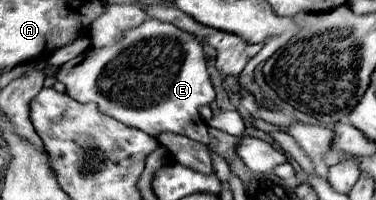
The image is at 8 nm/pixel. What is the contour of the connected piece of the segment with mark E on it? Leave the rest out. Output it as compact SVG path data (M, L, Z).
M147 19L141 27L125 31L125 35L109 47L89 47L59 67L57 81L67 85L67 95L75 101L95 103L105 115L141 129L151 137L175 133L199 143L209 143L207 125L197 109L215 99L203 47L191 33L177 29L173 23Z

